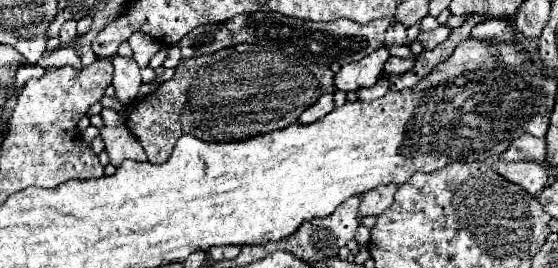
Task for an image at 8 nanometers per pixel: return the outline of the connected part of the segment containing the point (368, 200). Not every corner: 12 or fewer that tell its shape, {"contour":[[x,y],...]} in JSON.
{"contour":[[396,185],[364,193],[360,217],[384,213]]}

